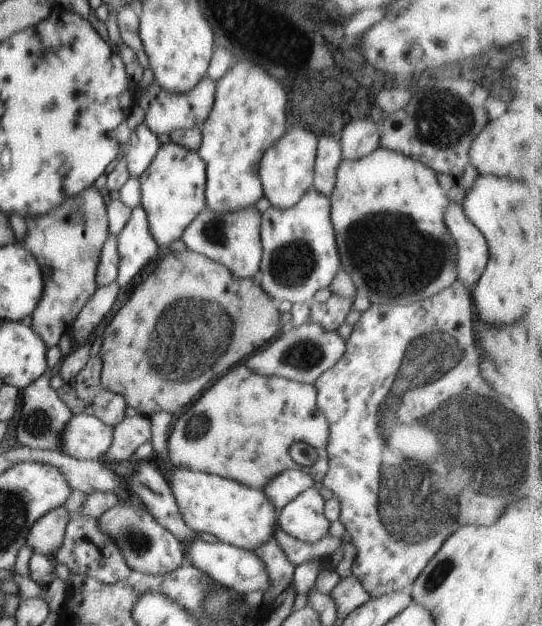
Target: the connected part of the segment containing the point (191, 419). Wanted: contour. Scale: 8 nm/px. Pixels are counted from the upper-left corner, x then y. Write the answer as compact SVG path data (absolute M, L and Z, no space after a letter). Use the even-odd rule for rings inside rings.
M241 363L234 367L230 373L226 373L224 377L220 377L220 379L218 379L210 389L206 389L206 391L199 396L199 399L194 402L192 406L189 406L184 412L175 417L172 431L170 431L168 437L168 457L170 457L172 465L178 467L178 469L188 469L188 471L200 471L202 473L218 475L226 479L238 481L239 483L242 483L247 487L252 487L253 489L264 490L264 487L268 485L268 481L272 481L272 477L276 477L278 473L282 473L282 471L286 471L286 469L303 470L305 473L308 473L314 481L322 482L322 479L324 479L328 470L328 455L326 453L328 435L329 424L324 418L324 415L318 410L314 384L302 384L292 380L282 379L280 377L262 377L262 375L252 373L246 365ZM296 441L304 442L316 450L318 459L316 459L311 466L302 467L302 465L297 465L294 462L294 459L288 455L290 445Z

